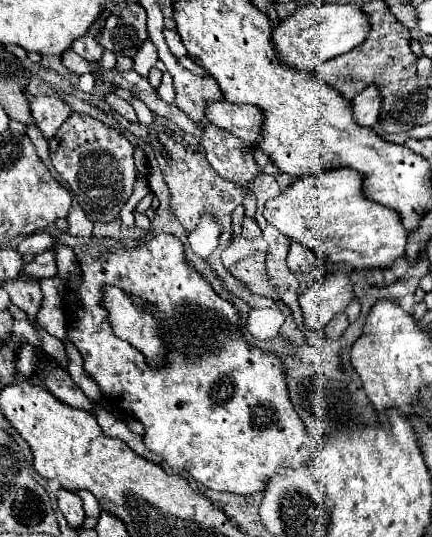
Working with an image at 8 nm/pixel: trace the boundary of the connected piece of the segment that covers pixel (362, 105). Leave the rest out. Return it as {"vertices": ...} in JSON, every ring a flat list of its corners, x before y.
{"vertices":[[369,85,367,89,363,89,363,93,359,93,353,99,353,113,359,125,367,125,373,127,379,119,379,109,381,109,381,89,377,89,375,85]]}

